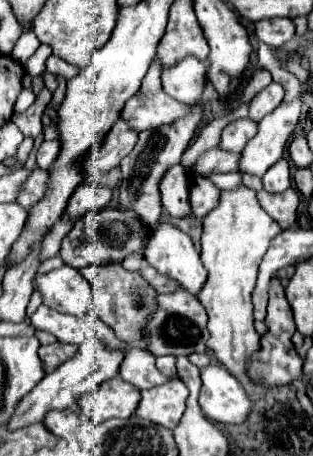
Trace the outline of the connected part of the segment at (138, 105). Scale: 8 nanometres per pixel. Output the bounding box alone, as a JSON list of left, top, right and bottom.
[121,58,189,132]

